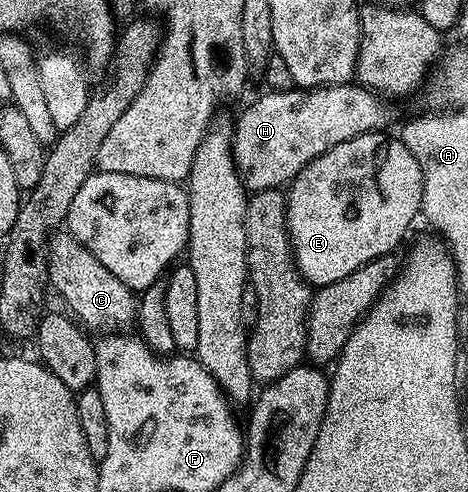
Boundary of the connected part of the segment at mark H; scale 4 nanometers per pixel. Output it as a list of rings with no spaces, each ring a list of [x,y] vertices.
[[[360,84],[310,86],[264,92],[241,115],[233,127],[233,163],[246,191],[275,190],[292,182],[311,160],[355,136],[386,129],[389,114],[382,95]]]

